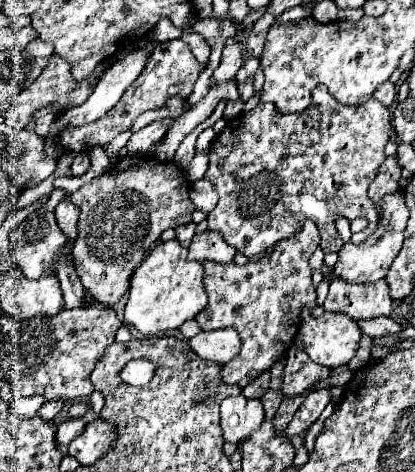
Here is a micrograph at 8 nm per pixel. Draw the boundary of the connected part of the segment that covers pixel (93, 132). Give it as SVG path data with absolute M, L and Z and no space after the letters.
M182 39L160 43L156 47L156 53L152 53L152 57L148 59L148 65L144 67L144 73L140 73L140 77L128 87L128 91L122 95L118 105L112 107L100 121L88 123L84 127L66 127L60 133L60 145L64 147L64 151L84 153L84 151L90 151L96 145L110 143L118 133L126 131L140 113L162 109L166 105L166 101L172 99L172 97L188 99L192 95L192 87L194 87L198 75L204 69L206 69L206 65L198 63L194 53L190 51L190 47Z

